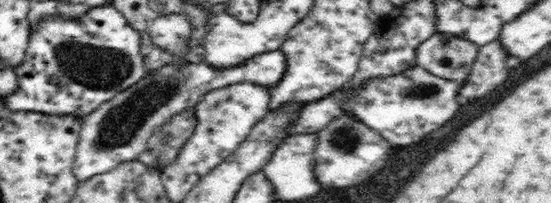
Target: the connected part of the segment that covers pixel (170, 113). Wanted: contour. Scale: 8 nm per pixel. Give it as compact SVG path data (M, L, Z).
M281 49L252 56L242 63L235 68L223 69L214 68L206 61L169 63L147 72L139 82L117 93L107 102L102 102L92 113L84 116L81 124L73 162L73 175L77 181L83 182L96 174L117 169L123 162L138 159L139 154L147 150L147 142L155 130L167 124L175 114L183 114L193 108L207 92L241 82L272 88L281 80L286 69L286 58Z

